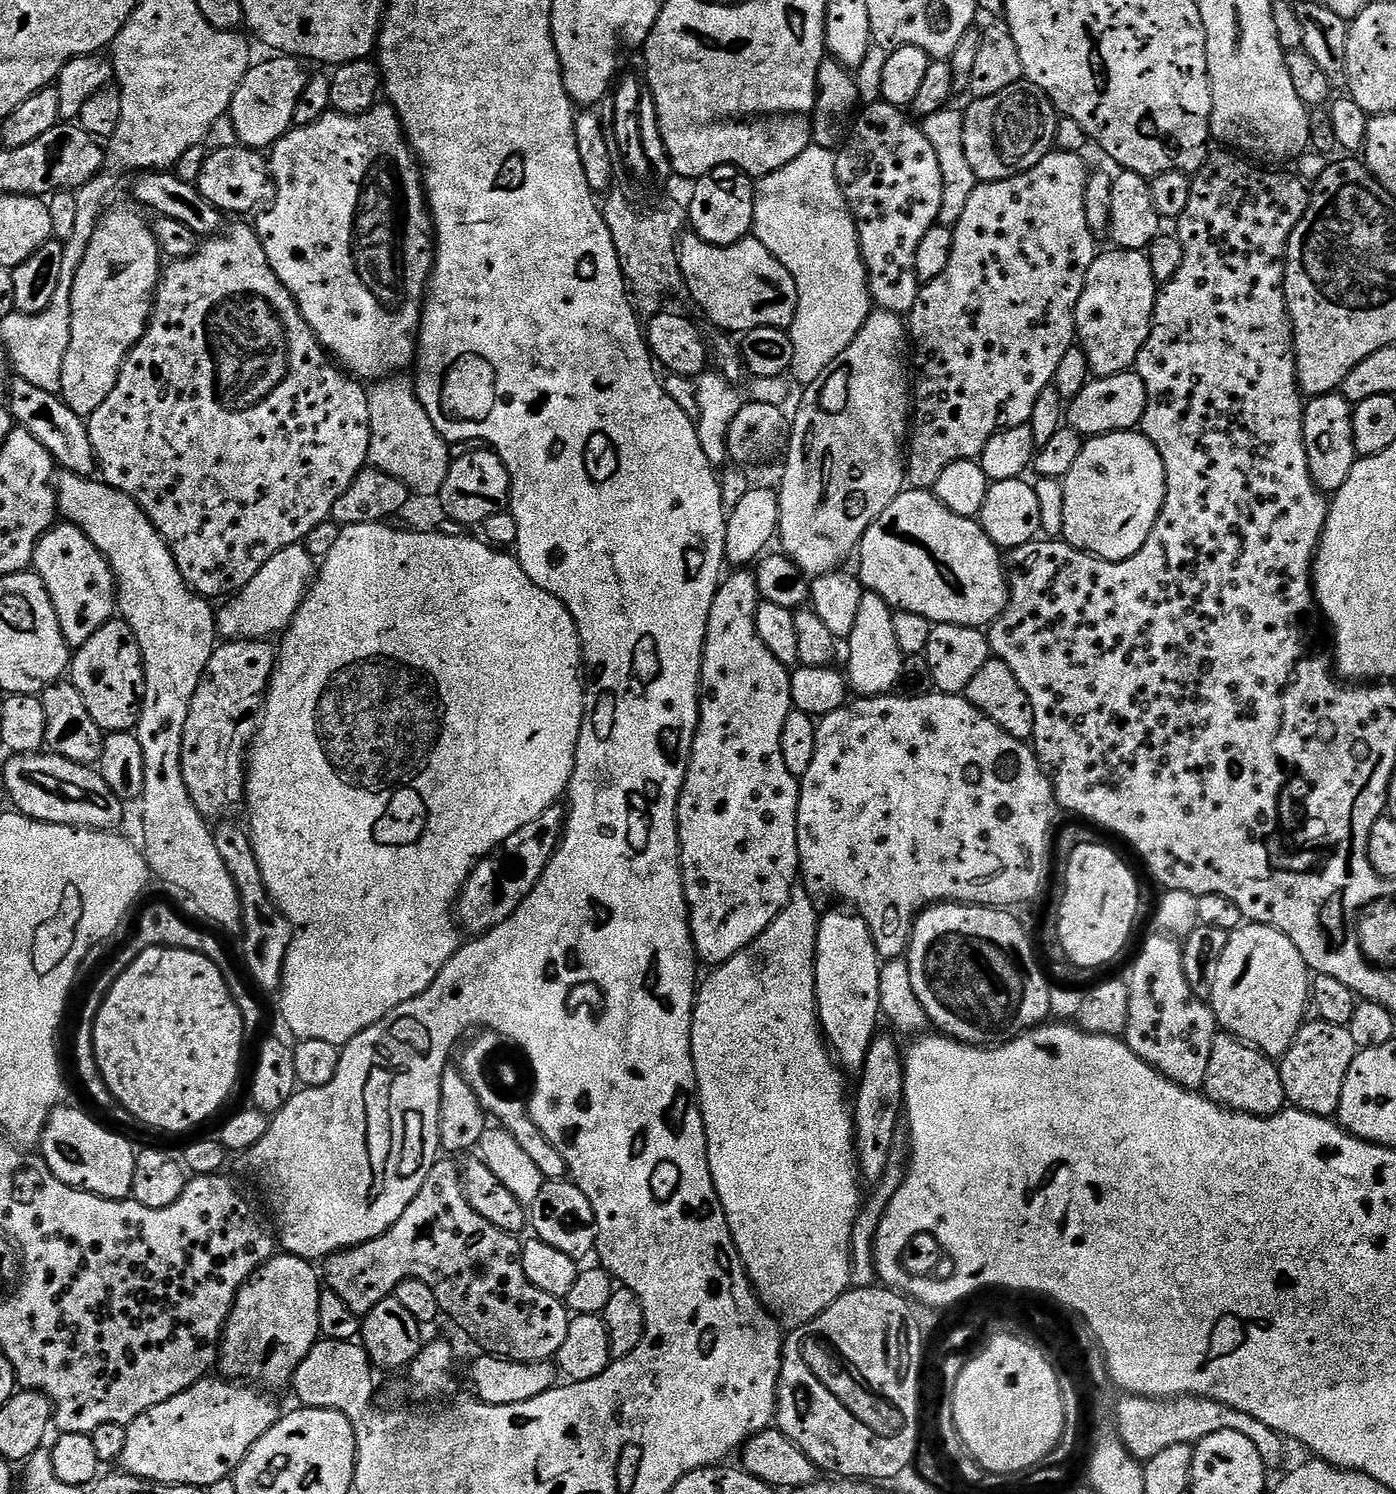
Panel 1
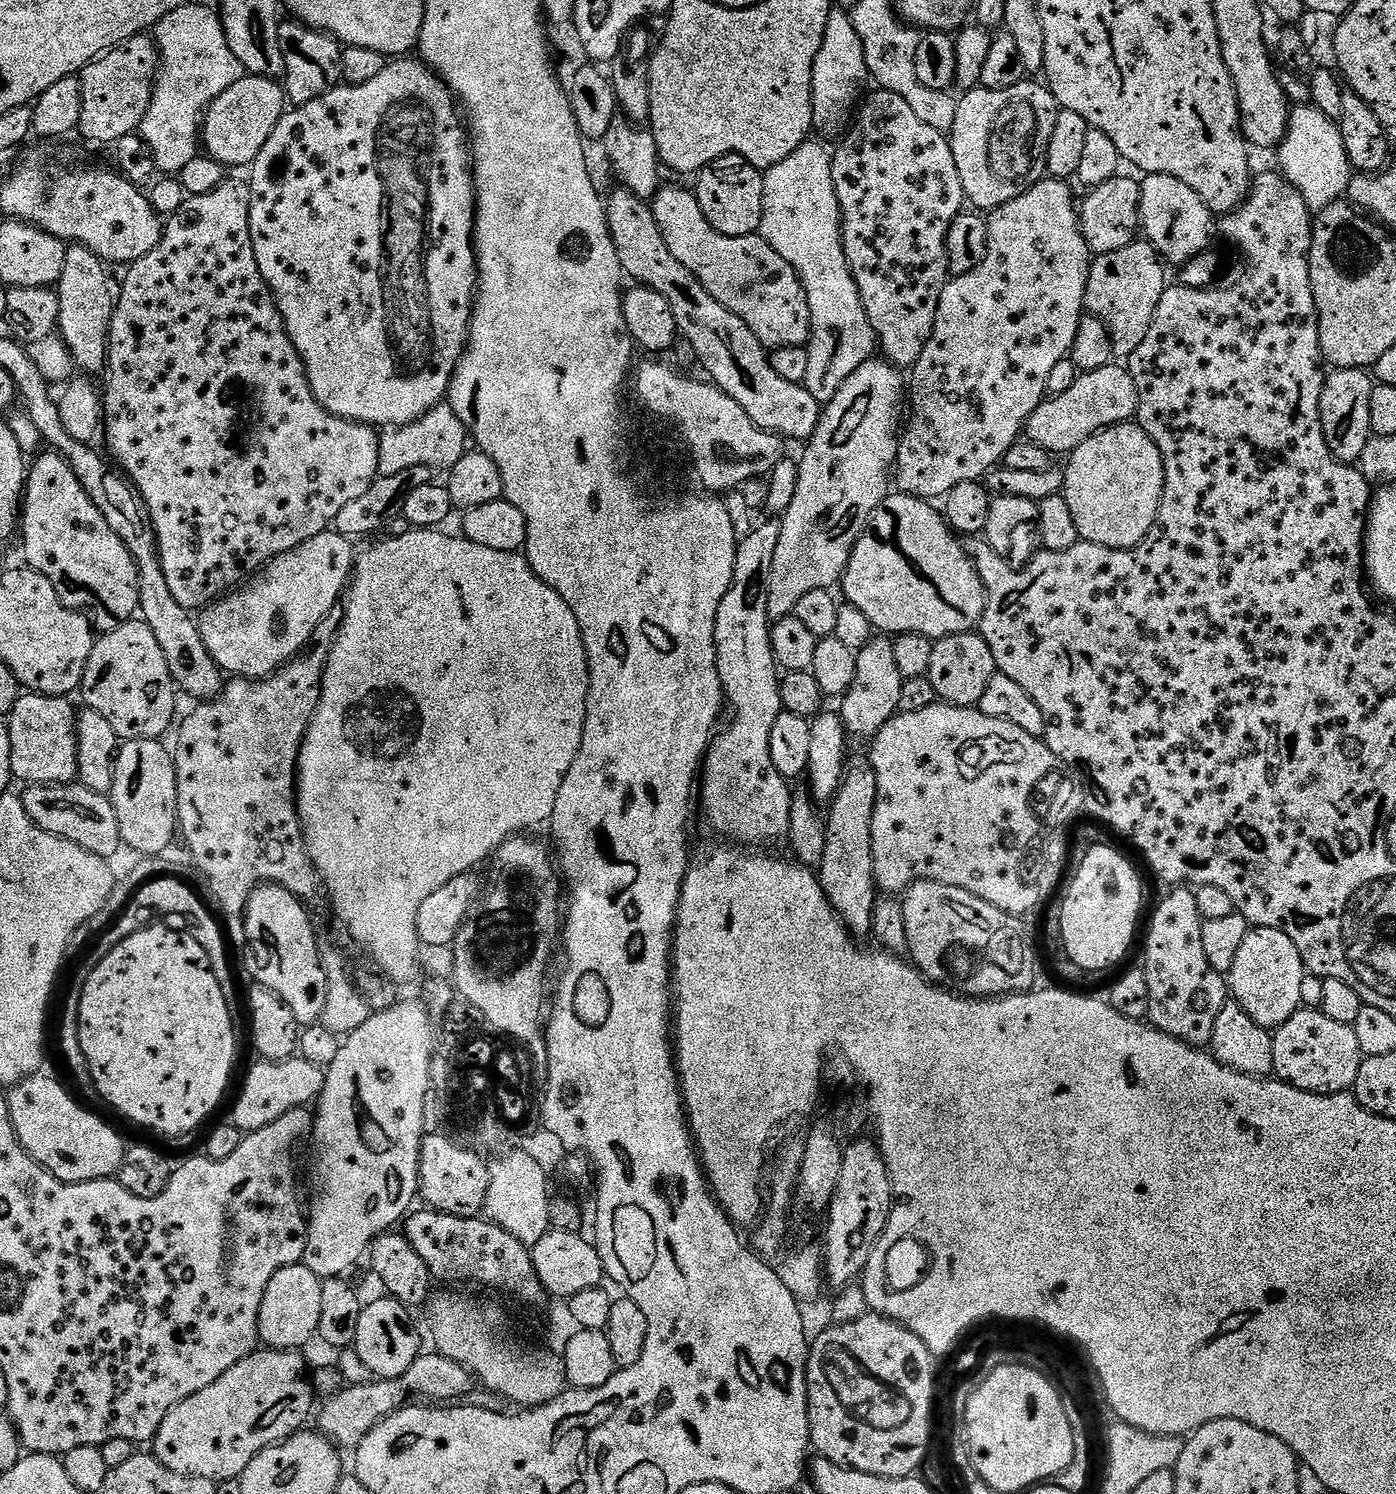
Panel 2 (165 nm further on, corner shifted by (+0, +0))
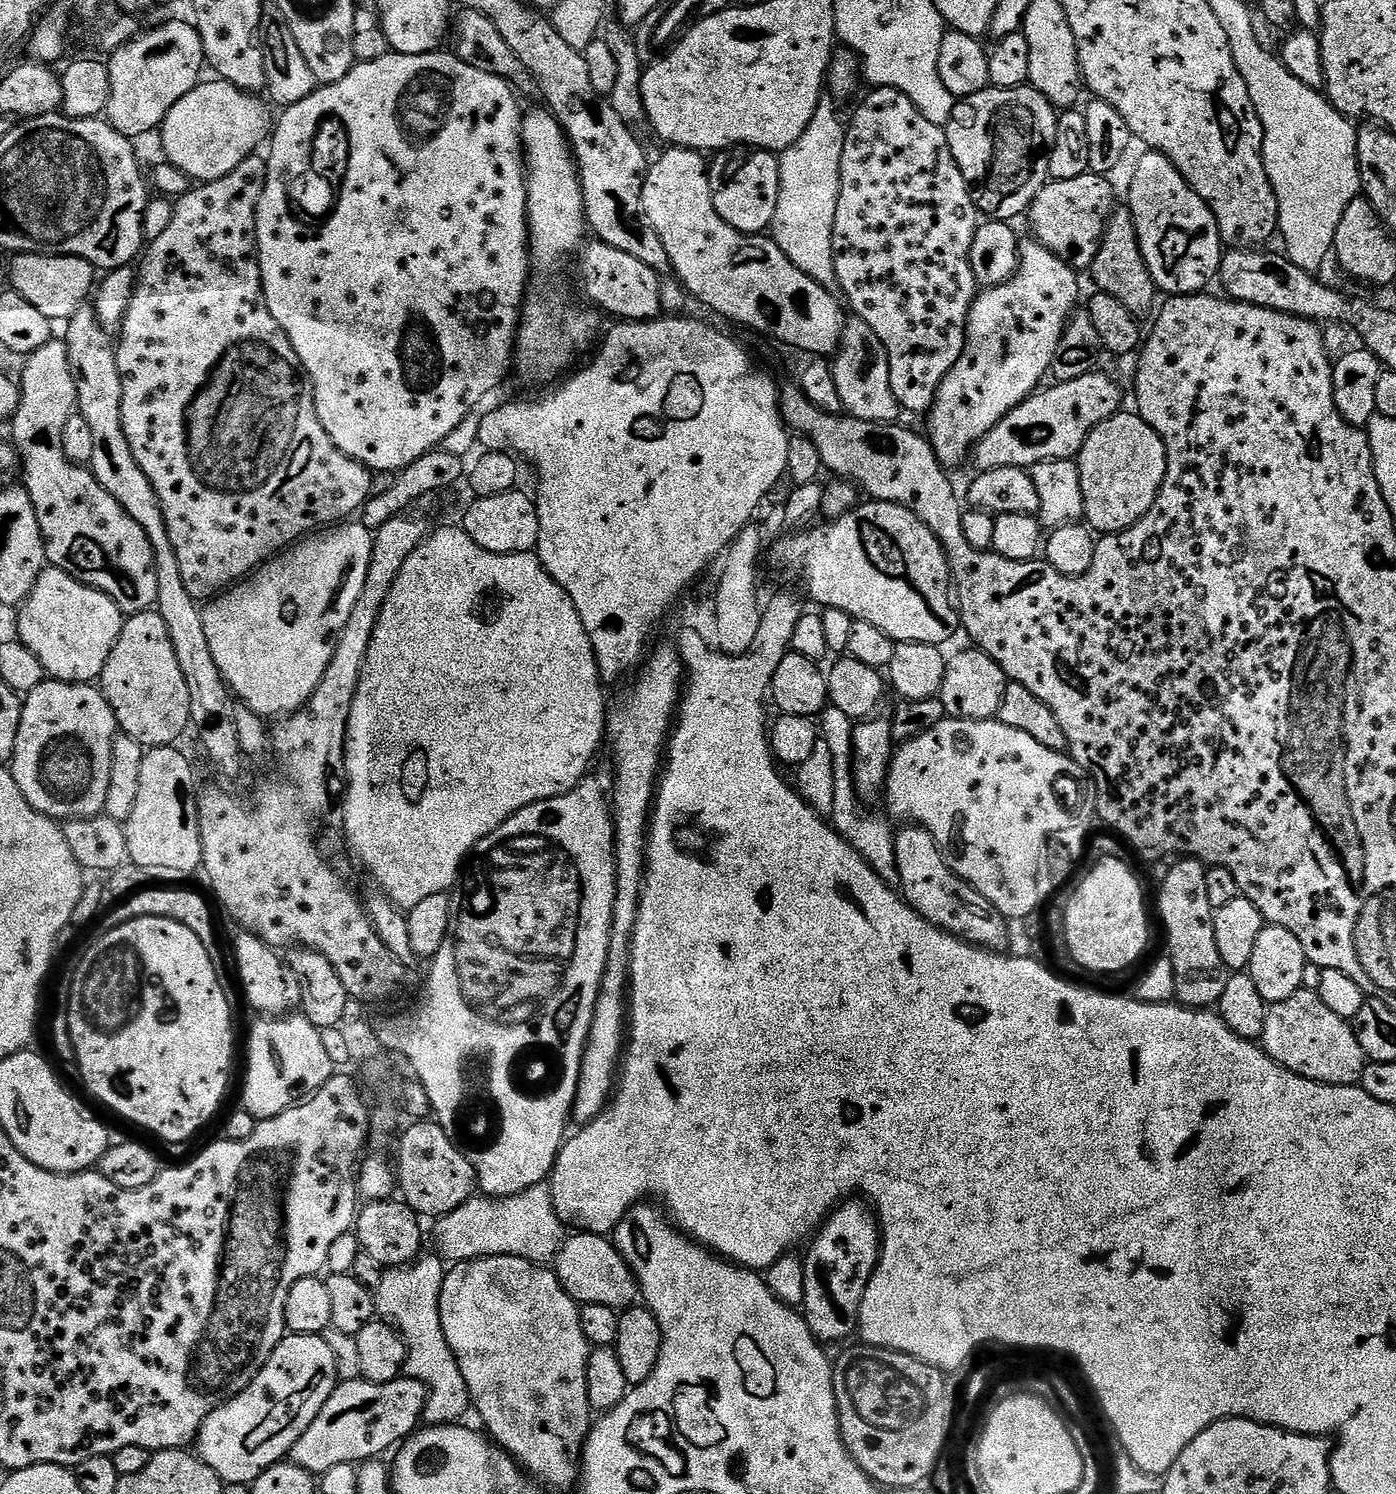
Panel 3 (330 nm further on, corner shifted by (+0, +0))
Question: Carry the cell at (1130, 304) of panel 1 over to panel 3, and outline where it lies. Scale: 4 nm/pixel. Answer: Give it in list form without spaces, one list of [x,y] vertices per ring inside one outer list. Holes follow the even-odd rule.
[[[1127,206],[1117,207],[1112,217],[1108,219],[1108,229],[1104,231],[1090,275],[1099,291],[1118,298],[1118,302],[1122,302],[1122,306],[1126,306],[1126,310],[1130,310],[1133,314],[1141,314],[1140,312],[1146,311],[1152,303],[1153,305],[1157,303],[1158,289],[1144,261],[1132,211]]]

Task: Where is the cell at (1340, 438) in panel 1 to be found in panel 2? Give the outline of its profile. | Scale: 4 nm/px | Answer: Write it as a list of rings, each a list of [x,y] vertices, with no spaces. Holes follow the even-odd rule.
[[[1338,368],[1329,371],[1324,377],[1320,399],[1322,430],[1334,458],[1343,464],[1355,465],[1362,458],[1362,450],[1366,450],[1374,438],[1370,426],[1370,394],[1373,387],[1373,377],[1363,368]]]

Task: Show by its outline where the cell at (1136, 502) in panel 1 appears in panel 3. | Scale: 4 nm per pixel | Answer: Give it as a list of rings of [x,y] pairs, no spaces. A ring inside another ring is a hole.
[[[1121,410],[1106,422],[1102,422],[1086,438],[1078,457],[1082,498],[1083,519],[1089,528],[1100,534],[1125,532],[1134,526],[1154,506],[1168,469],[1168,455],[1162,438],[1135,411]]]

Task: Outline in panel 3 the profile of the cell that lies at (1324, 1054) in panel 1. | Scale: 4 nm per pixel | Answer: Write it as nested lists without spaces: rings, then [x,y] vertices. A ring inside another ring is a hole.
[[[1301,990],[1282,1002],[1268,1005],[1266,1026],[1262,1030],[1259,1043],[1264,1053],[1274,1062],[1278,1062],[1286,1070],[1307,1080],[1313,1080],[1319,1084],[1359,1085],[1361,1083],[1366,1057],[1362,1046],[1358,1046],[1358,1038],[1354,1034],[1351,1023],[1338,1018],[1338,1014],[1334,1014],[1334,1010],[1329,1010],[1322,1003],[1322,998],[1318,998],[1315,991]]]

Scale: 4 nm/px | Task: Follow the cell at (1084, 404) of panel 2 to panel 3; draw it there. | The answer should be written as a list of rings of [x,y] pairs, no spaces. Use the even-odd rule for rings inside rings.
[[[1093,370],[1082,374],[1082,378],[1062,380],[1053,383],[1053,388],[1033,392],[976,443],[975,467],[981,472],[1006,466],[1031,470],[1038,462],[1079,457],[1086,438],[1098,425],[1121,411],[1123,405],[1119,386],[1100,371]]]

